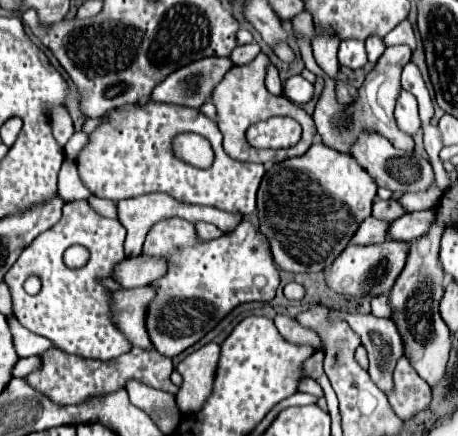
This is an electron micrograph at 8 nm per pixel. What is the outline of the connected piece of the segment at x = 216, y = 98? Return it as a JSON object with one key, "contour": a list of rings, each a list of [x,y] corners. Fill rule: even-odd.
{"contour":[[[259,53],[251,63],[247,65],[239,65],[233,67],[223,81],[217,85],[217,89],[213,91],[213,103],[217,107],[217,125],[223,133],[223,147],[225,153],[237,161],[255,161],[255,163],[262,163],[266,170],[269,170],[273,165],[289,159],[289,157],[297,157],[303,155],[315,141],[317,129],[313,119],[303,111],[302,108],[294,105],[284,95],[281,97],[273,97],[267,89],[265,89],[265,69],[271,65],[269,57],[265,53]],[[275,115],[287,115],[287,117],[299,117],[299,125],[303,127],[303,135],[301,141],[297,145],[291,147],[289,151],[269,151],[269,149],[255,149],[247,143],[245,139],[245,131],[247,127],[251,127],[253,123],[259,123],[263,119],[275,117]]]}

